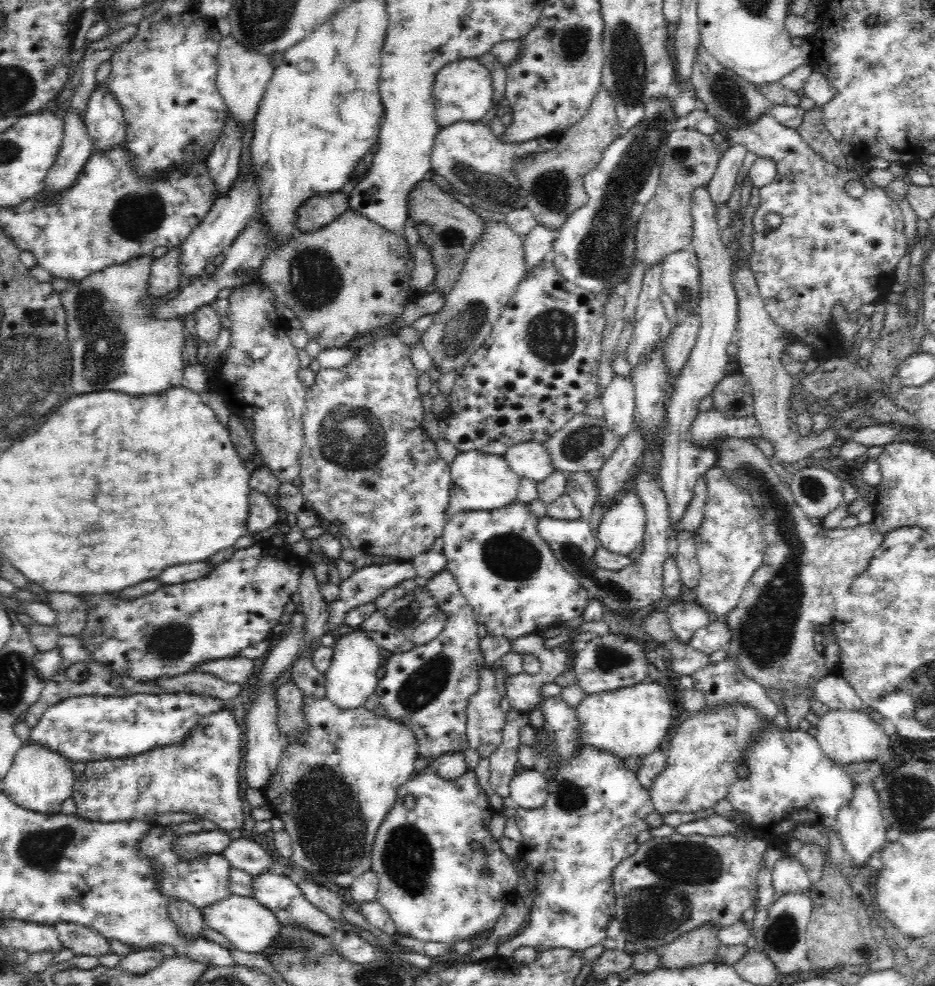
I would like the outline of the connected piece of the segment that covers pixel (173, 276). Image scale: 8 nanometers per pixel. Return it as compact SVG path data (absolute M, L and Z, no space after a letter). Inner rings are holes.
M174 247L151 264L150 283L148 293L150 296L162 297L171 290L180 288L182 271L180 271L180 256L182 249Z

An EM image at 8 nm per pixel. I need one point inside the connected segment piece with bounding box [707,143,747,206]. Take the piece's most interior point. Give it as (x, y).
(725, 178)

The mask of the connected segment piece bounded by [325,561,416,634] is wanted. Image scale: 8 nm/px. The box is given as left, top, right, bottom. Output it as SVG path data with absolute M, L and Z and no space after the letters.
M394 561L388 564L372 564L364 568L356 569L352 576L344 579L339 584L340 596L336 602L331 603L331 617L326 624L325 629L328 633L336 634L342 630L343 616L353 608L364 604L372 603L385 590L390 590L393 586L399 585L400 582L413 579L416 576L416 570L410 561Z

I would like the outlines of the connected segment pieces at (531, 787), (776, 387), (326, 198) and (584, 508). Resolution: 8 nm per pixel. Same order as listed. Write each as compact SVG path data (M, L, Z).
M534 769L517 773L510 783L510 796L516 802L517 808L524 810L542 808L549 794L546 779L545 774L539 774Z
M741 251L743 264L741 269L732 274L732 282L737 294L738 320L735 330L735 344L737 345L736 360L739 364L738 373L748 379L752 385L754 395L754 415L760 421L762 437L767 438L775 446L774 460L797 462L810 457L815 451L827 449L834 440L836 431L824 429L821 433L812 433L806 436L790 429L792 419L789 417L789 398L796 379L788 374L782 364L782 354L793 344L792 337L770 316L759 294L760 290L751 273L750 266L745 267L744 253Z
M346 190L325 192L305 198L295 210L294 226L301 232L326 226L348 208Z
M576 471L567 474L565 493L573 499L582 519L588 521L597 501L597 477L594 473Z

